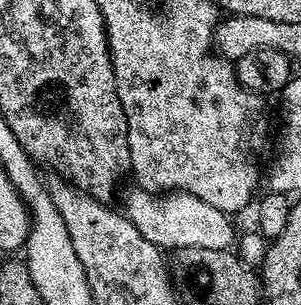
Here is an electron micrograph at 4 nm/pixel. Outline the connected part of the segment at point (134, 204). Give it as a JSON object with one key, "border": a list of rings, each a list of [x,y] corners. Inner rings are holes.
{"border":[[[133,187],[125,199],[125,214],[146,240],[153,241],[160,249],[169,251],[181,248],[203,248],[225,251],[234,246],[237,238],[226,212],[201,201],[187,192],[151,192]]]}

